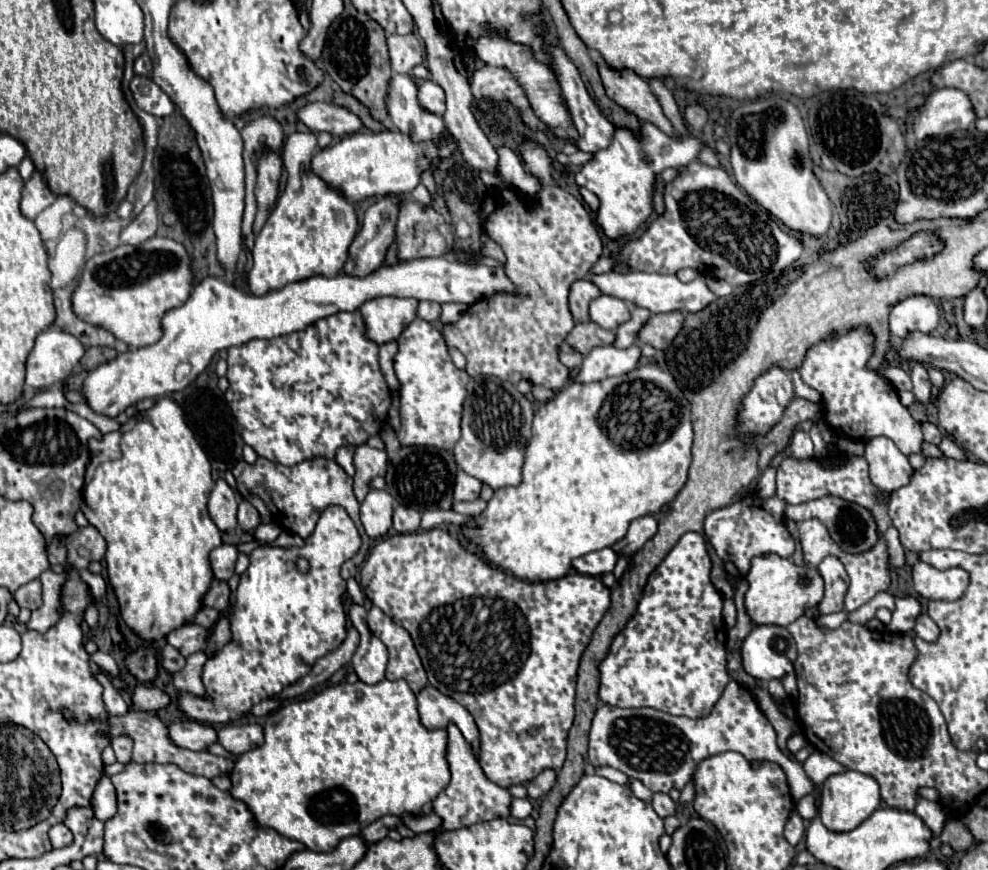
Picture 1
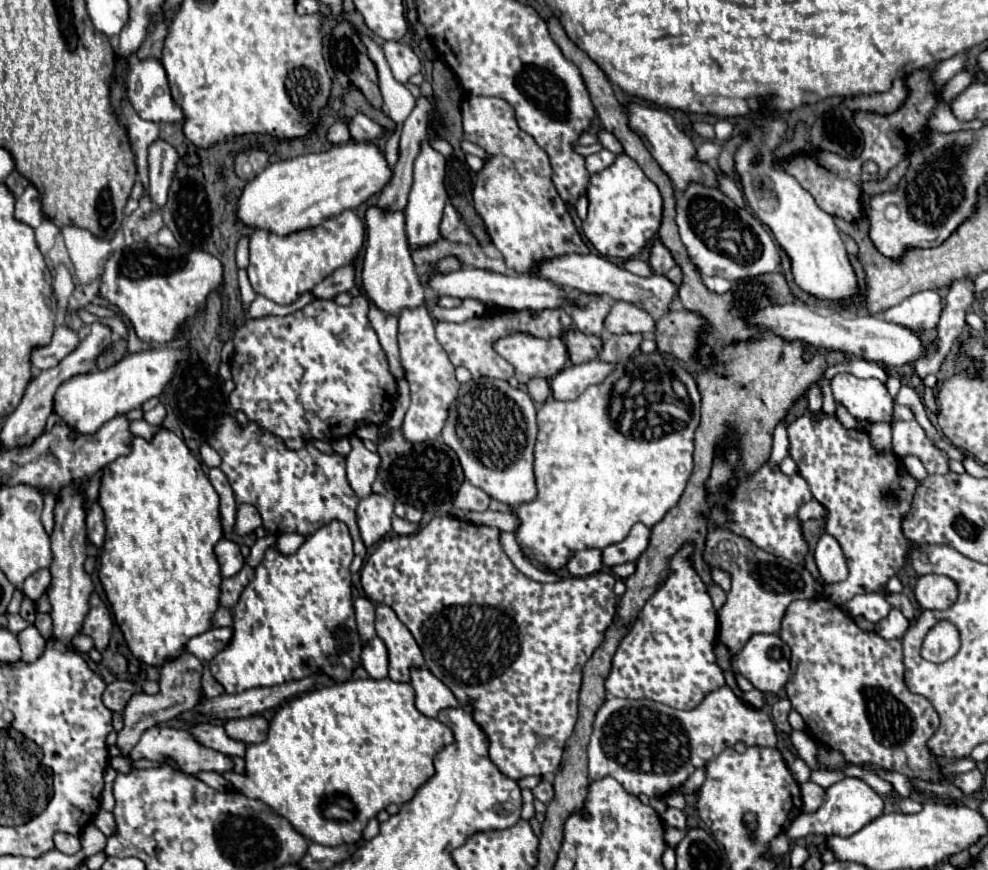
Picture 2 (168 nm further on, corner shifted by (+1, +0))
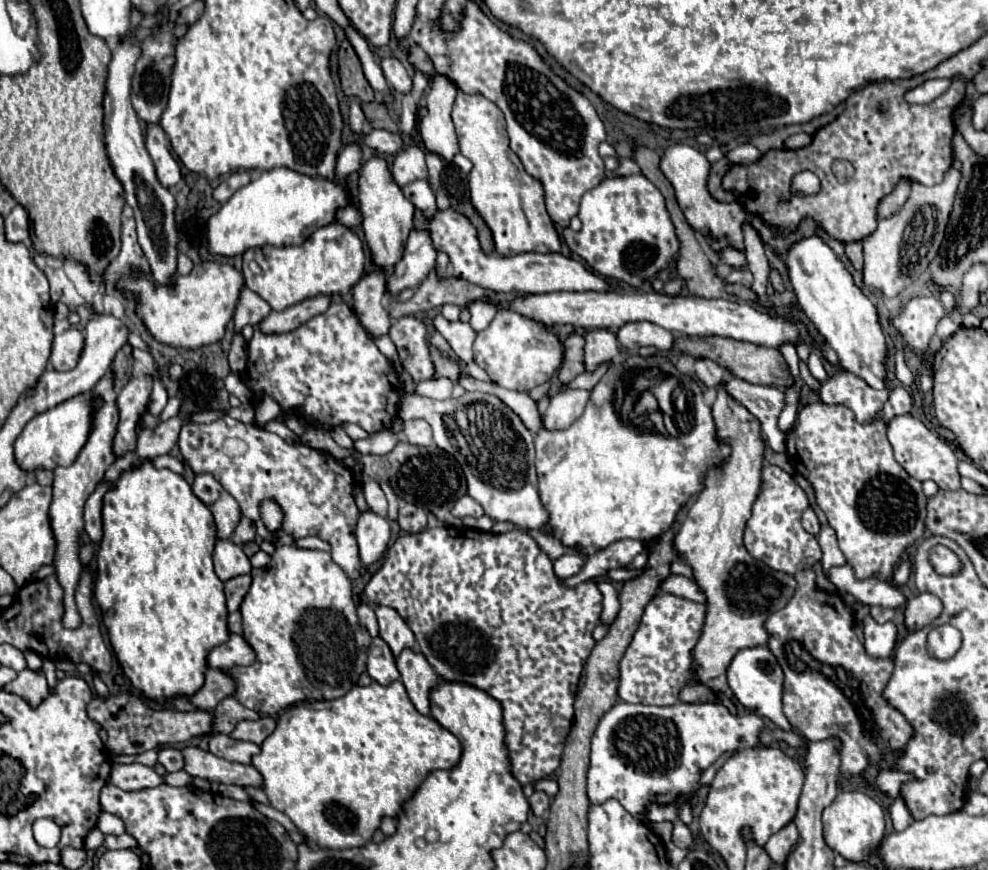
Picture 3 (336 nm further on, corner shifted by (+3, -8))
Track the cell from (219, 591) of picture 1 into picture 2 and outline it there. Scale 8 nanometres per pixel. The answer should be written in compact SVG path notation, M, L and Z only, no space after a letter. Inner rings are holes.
M244 566L236 576L224 578L222 586L220 586L220 606L232 608L238 602L244 586L252 580L252 574L254 574L254 570L250 566Z

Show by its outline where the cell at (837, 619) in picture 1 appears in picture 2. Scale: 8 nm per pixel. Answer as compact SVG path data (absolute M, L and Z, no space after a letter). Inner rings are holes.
M874 592L874 594L860 594L856 598L852 598L844 610L850 614L850 616L866 616L866 620L870 622L878 622L882 618L888 616L890 612L890 604L886 602L886 598L880 594L880 592Z

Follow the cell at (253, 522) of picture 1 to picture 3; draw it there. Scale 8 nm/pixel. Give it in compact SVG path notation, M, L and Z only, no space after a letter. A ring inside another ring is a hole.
M242 518L240 520L240 524L236 526L236 530L232 532L232 536L230 536L230 540L234 542L234 544L246 544L246 542L250 542L250 540L254 540L254 536L256 536L256 528L254 528L254 522L250 522L248 518Z

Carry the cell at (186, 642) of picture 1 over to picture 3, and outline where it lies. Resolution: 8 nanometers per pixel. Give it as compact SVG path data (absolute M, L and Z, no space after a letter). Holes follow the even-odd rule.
M232 634L228 638L228 642L216 646L210 654L208 654L208 666L210 668L234 668L234 666L250 666L254 662L256 654L250 648L250 644L240 636L240 634Z

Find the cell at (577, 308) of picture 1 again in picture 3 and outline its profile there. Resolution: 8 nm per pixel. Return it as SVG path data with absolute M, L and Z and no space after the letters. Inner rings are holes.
M592 330L586 334L586 346L584 346L584 366L586 372L594 372L598 366L608 364L616 358L620 352L618 340L608 330Z

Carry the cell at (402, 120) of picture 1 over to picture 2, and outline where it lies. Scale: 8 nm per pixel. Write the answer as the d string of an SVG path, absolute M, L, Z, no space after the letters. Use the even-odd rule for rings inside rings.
M428 140L422 142L420 154L414 162L414 184L410 190L408 206L406 206L406 236L412 246L426 246L436 242L440 238L440 220L442 220L442 210L448 202L448 194L444 188L444 174L446 174L446 160L444 156L432 148Z

